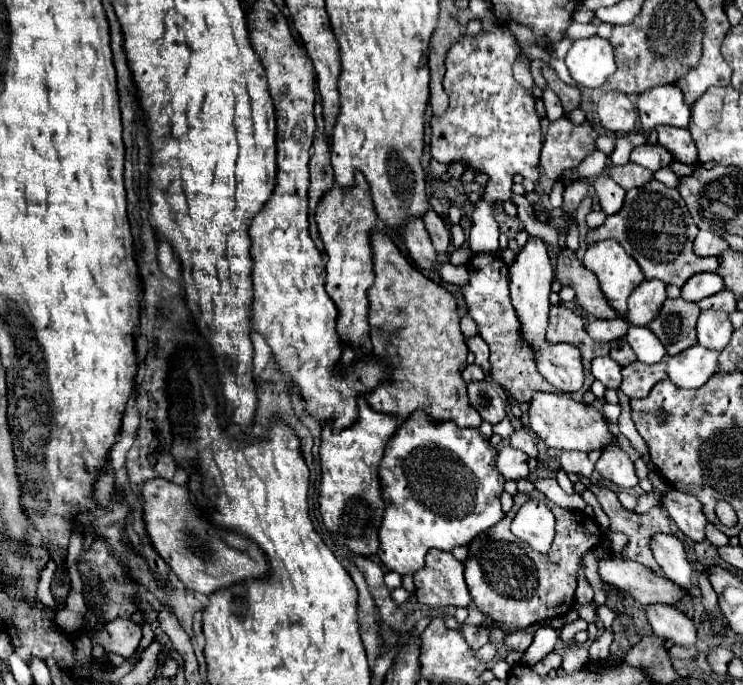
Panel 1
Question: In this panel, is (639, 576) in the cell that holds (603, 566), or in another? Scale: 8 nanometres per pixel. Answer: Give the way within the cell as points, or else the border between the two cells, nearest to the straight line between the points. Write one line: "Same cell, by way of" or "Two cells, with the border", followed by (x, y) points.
Same cell, by way of (621, 577)

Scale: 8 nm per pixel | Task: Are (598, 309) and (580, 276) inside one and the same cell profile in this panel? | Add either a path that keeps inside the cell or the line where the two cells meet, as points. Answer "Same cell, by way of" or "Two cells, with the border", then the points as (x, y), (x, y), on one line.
Same cell, by way of (595, 293)

